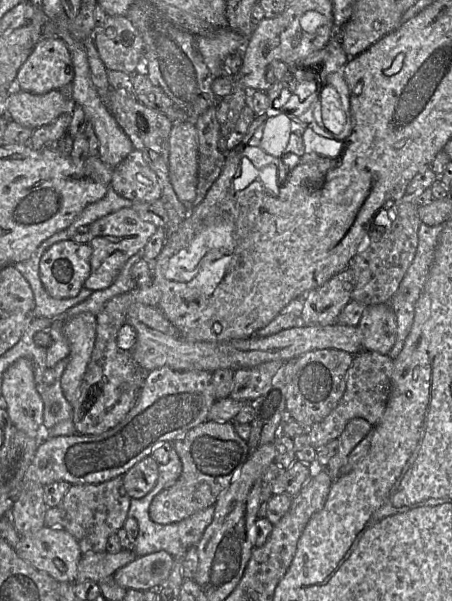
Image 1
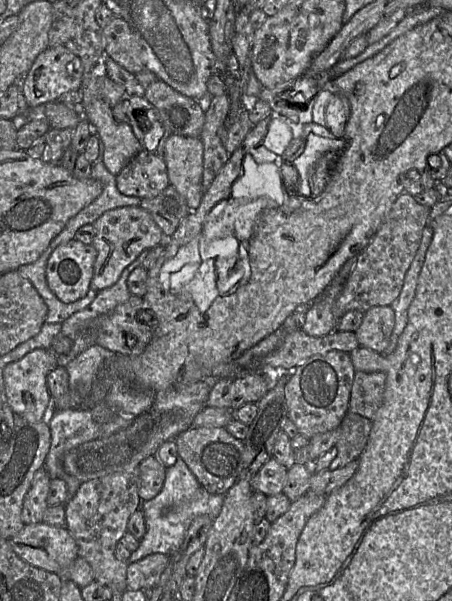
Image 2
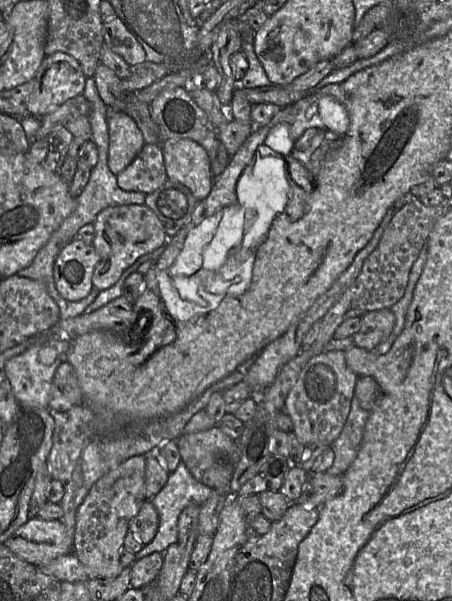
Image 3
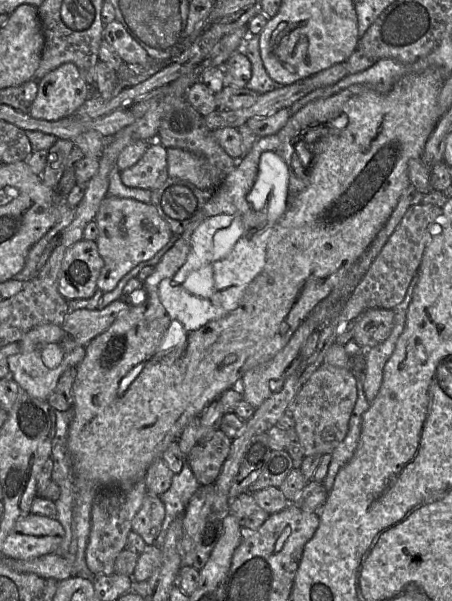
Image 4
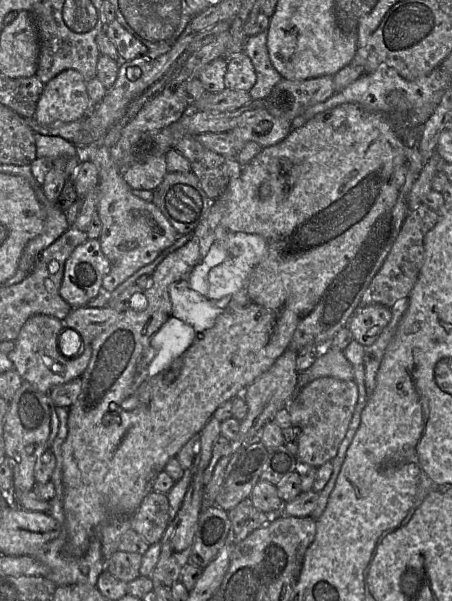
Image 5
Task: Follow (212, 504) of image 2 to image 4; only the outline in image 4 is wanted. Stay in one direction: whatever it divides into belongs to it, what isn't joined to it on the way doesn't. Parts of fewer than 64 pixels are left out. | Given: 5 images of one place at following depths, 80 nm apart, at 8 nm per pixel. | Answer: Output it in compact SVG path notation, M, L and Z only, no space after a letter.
M187 463L184 464L181 472L174 474L170 488L159 495L165 506L165 519L162 524L162 530L155 540L155 546L162 548L171 523L177 517L183 516L190 499L200 487L198 480Z

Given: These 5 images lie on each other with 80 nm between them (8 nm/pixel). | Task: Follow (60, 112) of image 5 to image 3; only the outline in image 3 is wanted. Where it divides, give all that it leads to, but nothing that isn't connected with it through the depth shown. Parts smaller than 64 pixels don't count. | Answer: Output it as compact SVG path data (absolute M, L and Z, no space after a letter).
M62 52L46 56L32 81L27 115L35 118L41 118L65 101L82 95L86 85L80 63Z

